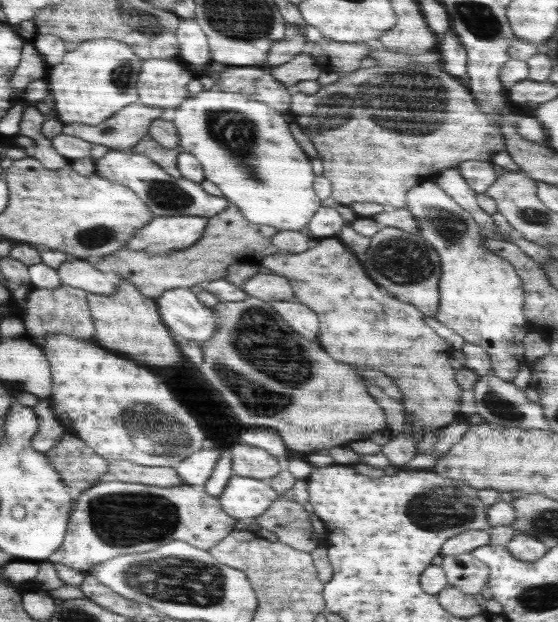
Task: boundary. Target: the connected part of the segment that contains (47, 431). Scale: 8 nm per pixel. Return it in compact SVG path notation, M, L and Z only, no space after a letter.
M40 398L39 403L33 407L33 412L37 415L38 427L37 433L30 439L30 444L35 451L45 453L57 445L65 429L49 398Z

